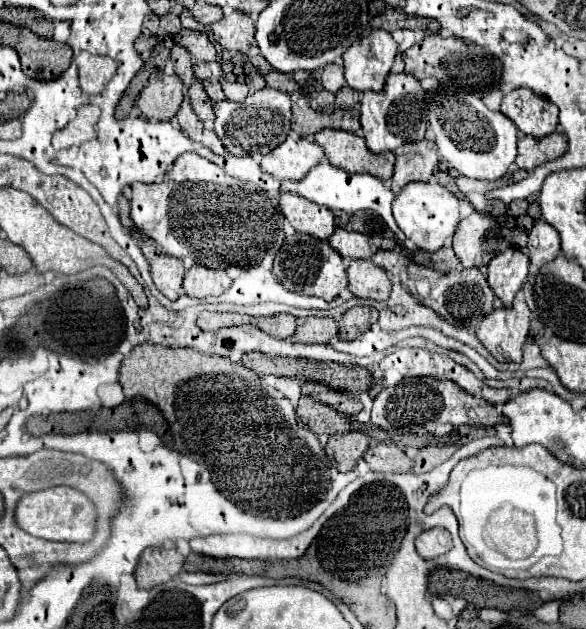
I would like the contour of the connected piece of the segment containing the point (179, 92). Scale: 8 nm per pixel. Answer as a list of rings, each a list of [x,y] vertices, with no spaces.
[[[156,71],[150,75],[146,87],[138,95],[138,107],[144,117],[156,121],[170,121],[184,99],[184,83],[178,75]]]

